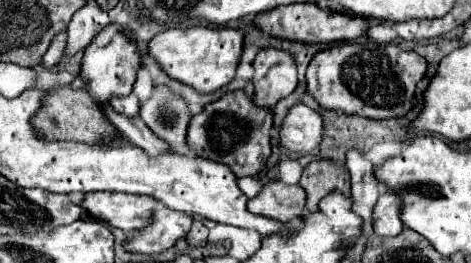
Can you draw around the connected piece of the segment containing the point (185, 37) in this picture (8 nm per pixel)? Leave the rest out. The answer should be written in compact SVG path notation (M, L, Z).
M169 28L157 34L147 44L147 54L155 58L159 68L173 80L195 88L201 94L211 94L225 84L229 84L235 76L239 56L241 56L243 32L233 28Z

